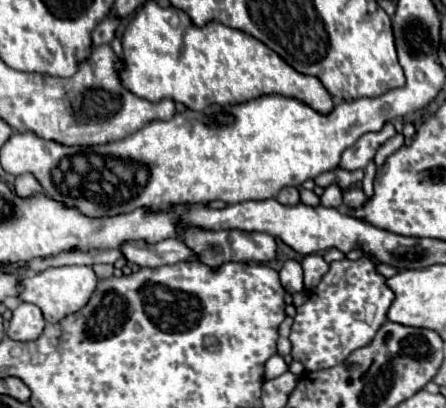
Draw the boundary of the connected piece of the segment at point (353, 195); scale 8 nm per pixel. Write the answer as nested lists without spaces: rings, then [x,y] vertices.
[[[351,188],[351,190],[345,190],[345,192],[343,192],[343,204],[345,204],[345,208],[349,208],[349,210],[363,208],[365,202],[367,202],[367,198],[365,198],[363,190],[359,190],[359,188]]]

